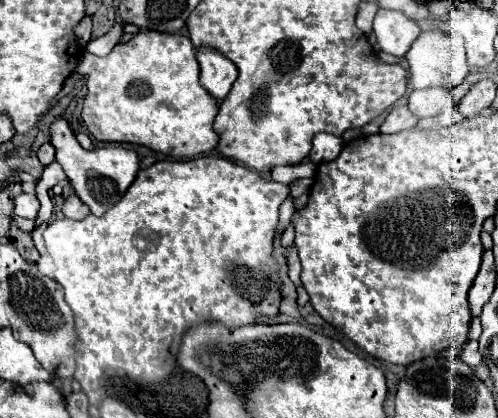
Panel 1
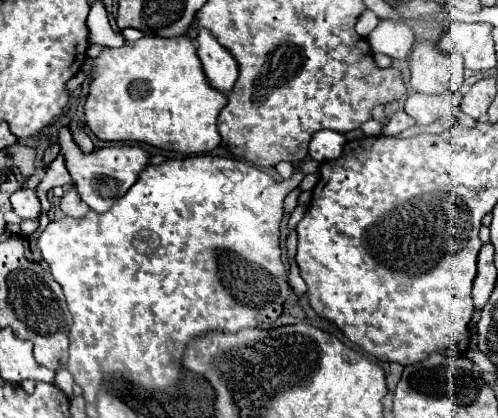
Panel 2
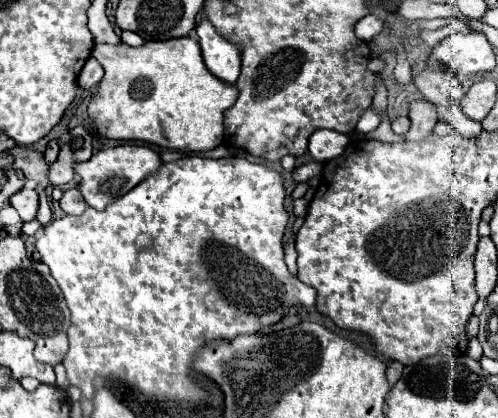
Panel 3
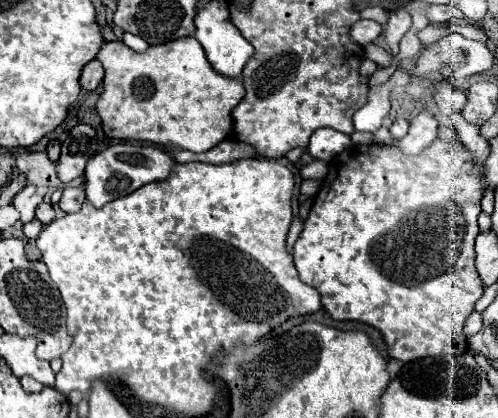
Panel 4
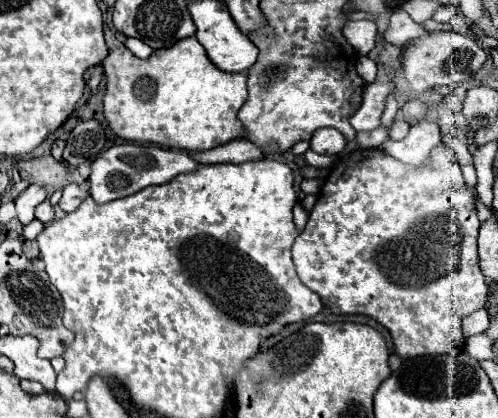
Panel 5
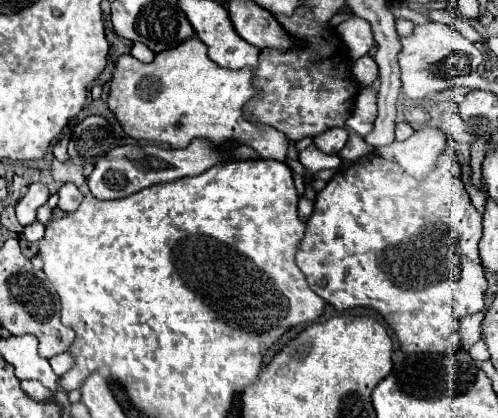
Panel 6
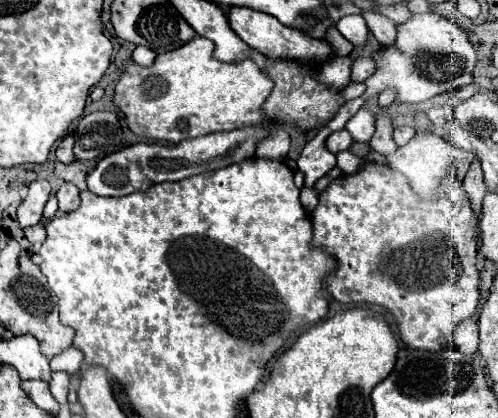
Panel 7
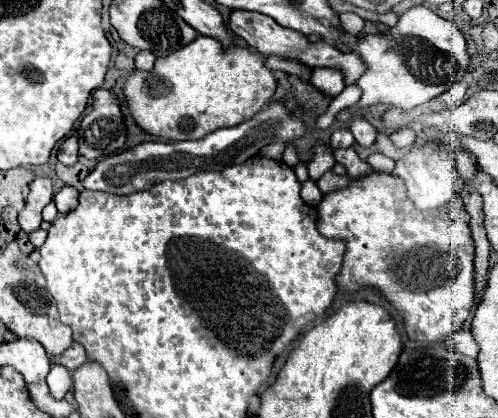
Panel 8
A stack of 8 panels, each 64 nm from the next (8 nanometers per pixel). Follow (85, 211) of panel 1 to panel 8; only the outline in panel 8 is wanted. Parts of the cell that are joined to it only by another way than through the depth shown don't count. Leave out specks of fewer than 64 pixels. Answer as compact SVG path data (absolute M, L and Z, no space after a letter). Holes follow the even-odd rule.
M64 186L64 188L54 196L54 202L56 202L60 214L68 214L68 212L72 212L72 210L78 206L78 190L72 188L72 186Z

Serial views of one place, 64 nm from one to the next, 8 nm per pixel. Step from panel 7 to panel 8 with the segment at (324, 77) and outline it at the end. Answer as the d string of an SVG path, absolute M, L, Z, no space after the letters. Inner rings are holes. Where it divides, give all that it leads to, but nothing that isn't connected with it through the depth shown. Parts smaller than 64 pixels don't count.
M314 68L310 82L321 92L333 98L345 88L344 76L336 68Z

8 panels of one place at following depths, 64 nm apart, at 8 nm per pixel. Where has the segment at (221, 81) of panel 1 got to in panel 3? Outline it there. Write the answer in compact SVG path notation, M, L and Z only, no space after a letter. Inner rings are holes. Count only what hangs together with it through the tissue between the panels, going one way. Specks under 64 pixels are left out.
M202 18L202 22L198 24L196 36L204 64L210 70L210 74L226 84L236 84L242 66L240 48L222 38L206 18Z

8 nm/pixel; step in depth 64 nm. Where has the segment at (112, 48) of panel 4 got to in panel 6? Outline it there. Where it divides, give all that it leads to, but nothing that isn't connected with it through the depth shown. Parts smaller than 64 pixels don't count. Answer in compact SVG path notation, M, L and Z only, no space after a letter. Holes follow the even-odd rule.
M192 36L184 40L184 44L178 44L176 48L164 50L154 56L150 64L144 64L136 60L130 54L118 56L112 80L110 80L110 94L108 94L108 108L122 126L124 134L134 140L148 140L148 142L162 142L170 148L186 148L192 140L202 138L210 144L226 144L226 142L244 142L250 144L262 159L286 160L286 150L289 143L280 132L274 128L264 128L250 124L242 108L244 104L256 94L252 88L252 68L240 68L240 70L226 70L220 68L216 62L212 62L206 54L206 44Z

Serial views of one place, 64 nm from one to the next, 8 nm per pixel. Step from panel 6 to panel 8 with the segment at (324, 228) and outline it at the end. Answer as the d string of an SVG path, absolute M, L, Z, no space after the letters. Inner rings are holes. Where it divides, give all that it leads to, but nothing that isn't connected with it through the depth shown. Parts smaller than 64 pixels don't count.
M368 172L366 176L362 178L356 178L356 180L350 180L350 184L346 188L340 188L340 190L334 190L334 192L328 192L324 194L322 202L316 206L318 208L318 232L324 236L324 238L330 238L330 240L342 240L346 244L346 250L344 250L344 262L342 262L342 270L340 274L336 276L336 286L338 286L338 292L358 292L362 288L376 288L382 298L386 302L390 302L398 314L402 316L404 320L404 332L410 340L416 340L416 342L440 342L440 340L446 340L452 332L460 330L462 324L466 322L466 318L470 316L470 310L474 308L474 240L472 240L472 234L470 234L470 214L466 212L464 208L464 202L462 202L462 196L460 194L454 194L444 206L440 206L438 210L434 212L426 212L426 210L418 210L412 200L408 198L406 194L406 186L404 186L404 180L400 180L398 176L394 174L388 174L388 172Z

